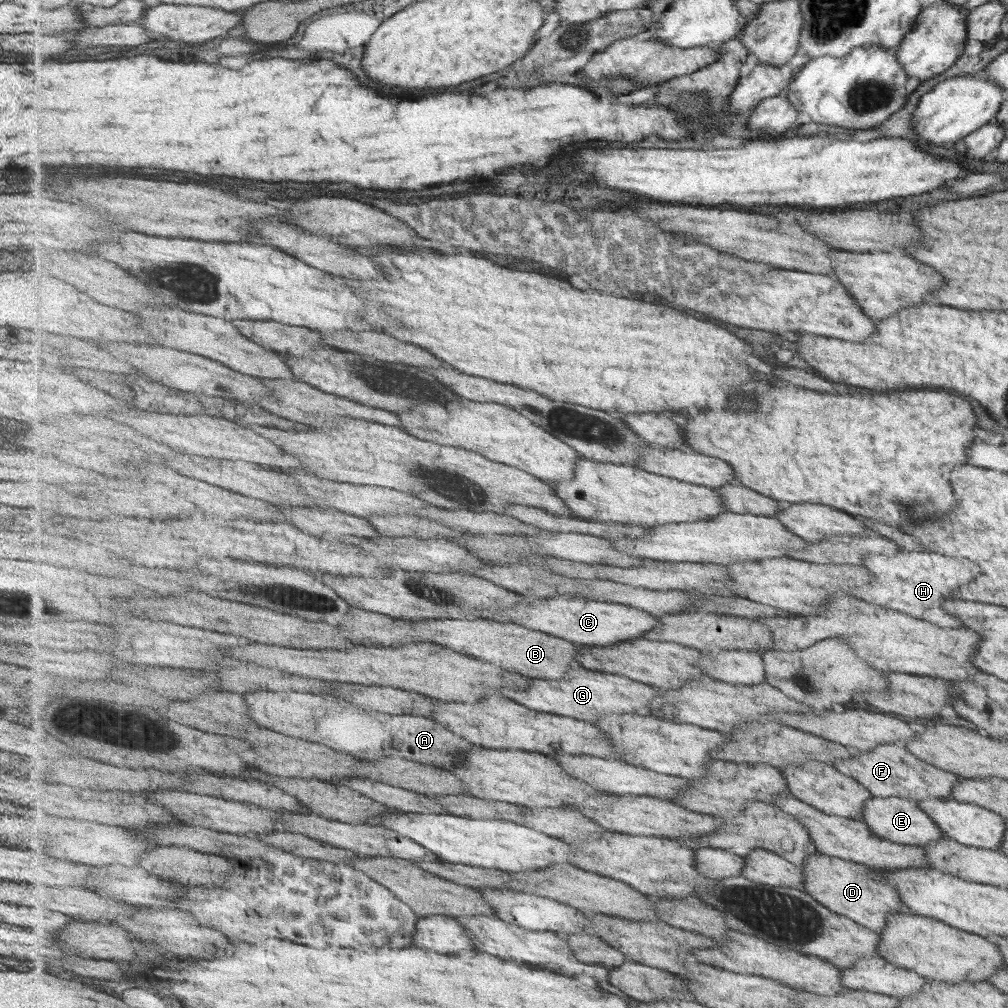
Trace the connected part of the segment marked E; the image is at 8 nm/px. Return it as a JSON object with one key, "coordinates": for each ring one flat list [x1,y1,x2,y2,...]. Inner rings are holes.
{"coordinates":[[873,796,866,802,864,808,864,820,872,829,873,832,881,838,889,839,894,843,902,845,923,846,932,840,945,837,942,830,929,818,925,811,922,811,918,804,909,799,897,797,879,798]]}

